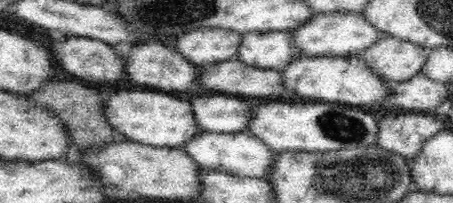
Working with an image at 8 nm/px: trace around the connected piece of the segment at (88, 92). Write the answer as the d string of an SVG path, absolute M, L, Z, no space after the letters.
M59 78L47 81L41 89L25 94L28 101L35 103L40 109L51 112L62 122L69 143L77 145L81 152L89 147L101 147L105 143L125 141L125 136L113 130L107 123L104 112L103 95L97 89L90 89L76 82L65 82Z

